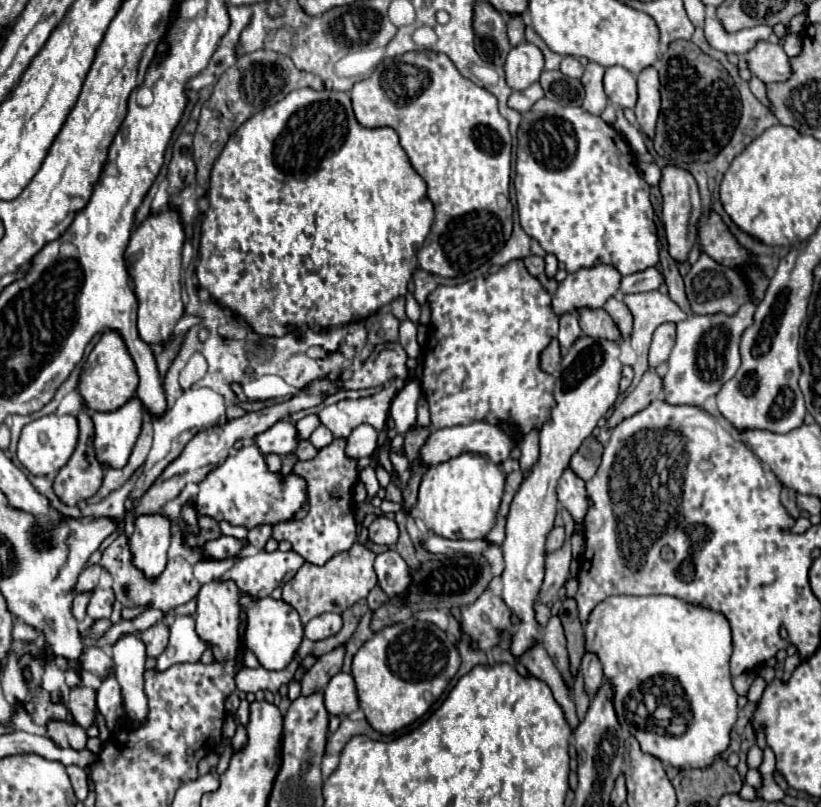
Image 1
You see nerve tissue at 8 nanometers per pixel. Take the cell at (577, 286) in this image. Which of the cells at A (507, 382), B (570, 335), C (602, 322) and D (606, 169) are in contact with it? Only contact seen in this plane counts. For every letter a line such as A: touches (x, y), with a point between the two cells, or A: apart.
A: touches (552, 308)
B: touches (569, 313)
C: touches (588, 308)
D: touches (599, 265)

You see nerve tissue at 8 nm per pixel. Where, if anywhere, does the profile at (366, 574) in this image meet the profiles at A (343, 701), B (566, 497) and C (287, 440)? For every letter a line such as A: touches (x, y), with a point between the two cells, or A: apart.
A: apart
B: apart
C: apart

